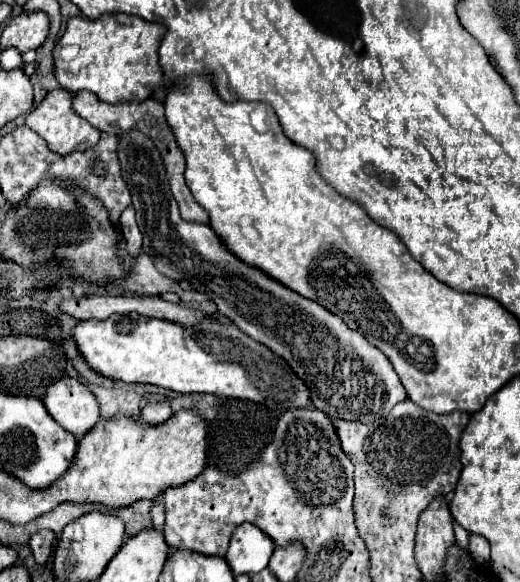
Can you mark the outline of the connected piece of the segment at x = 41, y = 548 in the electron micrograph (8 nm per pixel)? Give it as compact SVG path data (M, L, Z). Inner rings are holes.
M36 531L32 537L30 537L30 549L32 549L32 555L34 555L34 561L36 563L46 563L46 559L50 557L52 553L52 543L54 543L54 535L52 531Z

